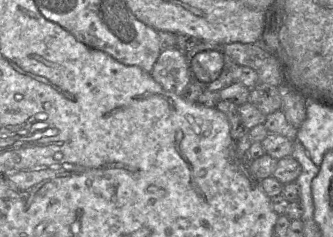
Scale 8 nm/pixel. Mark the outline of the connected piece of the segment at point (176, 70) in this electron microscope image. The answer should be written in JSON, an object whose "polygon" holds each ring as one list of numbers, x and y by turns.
{"polygon":[[177,47,163,49,150,75,165,90,182,96,190,83,185,53]]}

